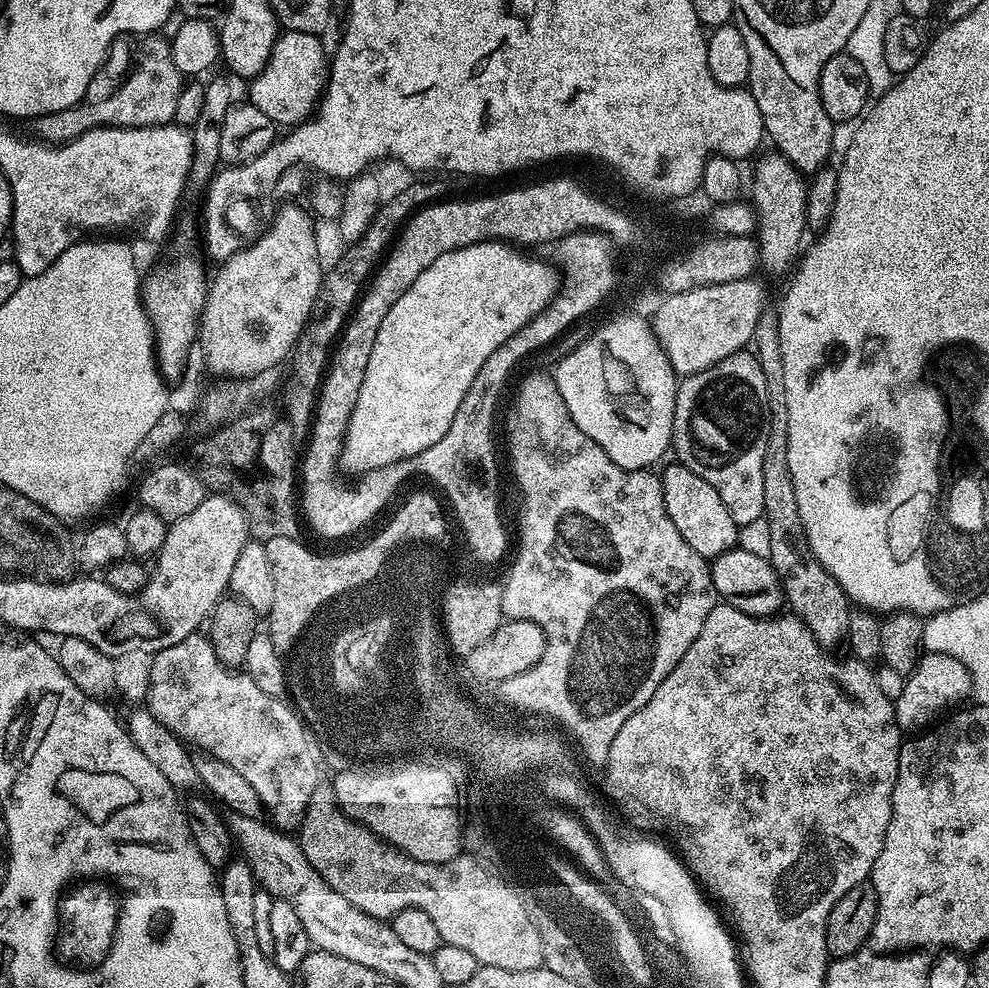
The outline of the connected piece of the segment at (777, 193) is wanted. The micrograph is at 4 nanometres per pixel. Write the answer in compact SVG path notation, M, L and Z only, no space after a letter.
M769 150L756 164L750 203L756 210L758 221L754 236L759 243L759 267L765 268L772 276L780 276L784 271L787 273L801 255L805 243L804 228L809 227L808 184L805 177L782 153Z

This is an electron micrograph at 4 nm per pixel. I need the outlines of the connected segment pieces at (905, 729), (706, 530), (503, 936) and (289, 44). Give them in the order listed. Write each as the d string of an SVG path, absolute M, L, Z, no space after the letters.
M938 652L923 653L917 660L914 671L898 696L895 697L895 720L903 733L910 734L929 727L944 710L949 711L956 703L971 693L972 680L962 662L948 654Z
M672 464L664 472L661 471L660 477L667 516L695 553L704 559L713 560L737 545L740 525L734 522L714 486L710 486L694 468L692 470L682 464Z
M328 786L314 790L306 814L300 821L298 839L316 873L342 898L346 898L346 902L368 916L388 922L407 908L426 910L434 926L438 926L441 941L474 954L481 966L498 966L503 972L535 969L532 966L532 924L528 924L528 916L524 916L524 912L520 912L520 904L512 900L512 892L508 892L508 882L487 872L480 865L483 863L479 859L461 854L444 864L427 864L410 858L399 848L393 848L391 844L375 836L364 825L345 816L336 805L336 793Z
M285 31L276 40L270 62L266 62L262 71L251 77L247 99L277 126L295 126L312 115L330 71L326 52L324 56L324 42L314 34Z

